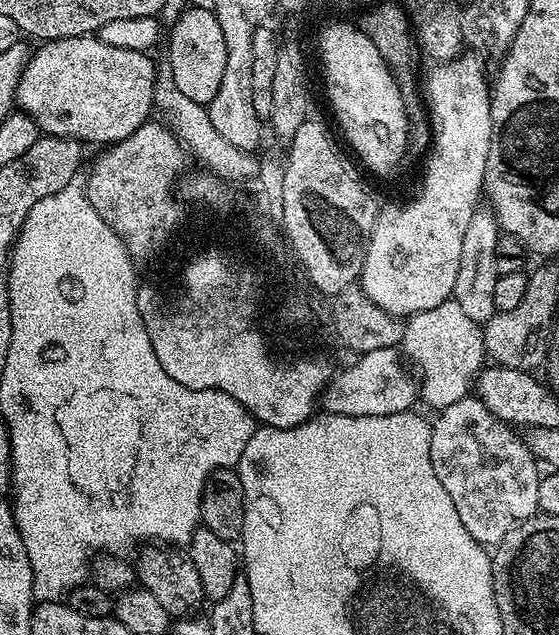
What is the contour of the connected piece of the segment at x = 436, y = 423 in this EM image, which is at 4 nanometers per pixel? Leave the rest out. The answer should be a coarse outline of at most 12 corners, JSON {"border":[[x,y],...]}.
{"border":[[480,399],[439,408],[434,473],[466,533],[537,514],[538,461]]}

